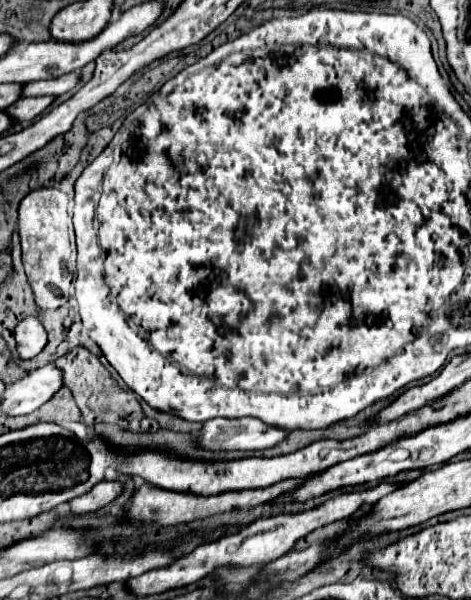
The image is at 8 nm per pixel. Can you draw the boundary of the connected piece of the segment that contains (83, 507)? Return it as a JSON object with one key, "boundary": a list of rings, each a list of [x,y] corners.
{"boundary":[[[101,482],[101,484],[95,484],[93,490],[89,490],[87,494],[83,496],[77,496],[73,498],[69,504],[71,504],[71,512],[81,516],[81,514],[93,514],[101,508],[105,508],[107,504],[115,502],[119,498],[119,494],[123,492],[123,484],[121,482]]]}

